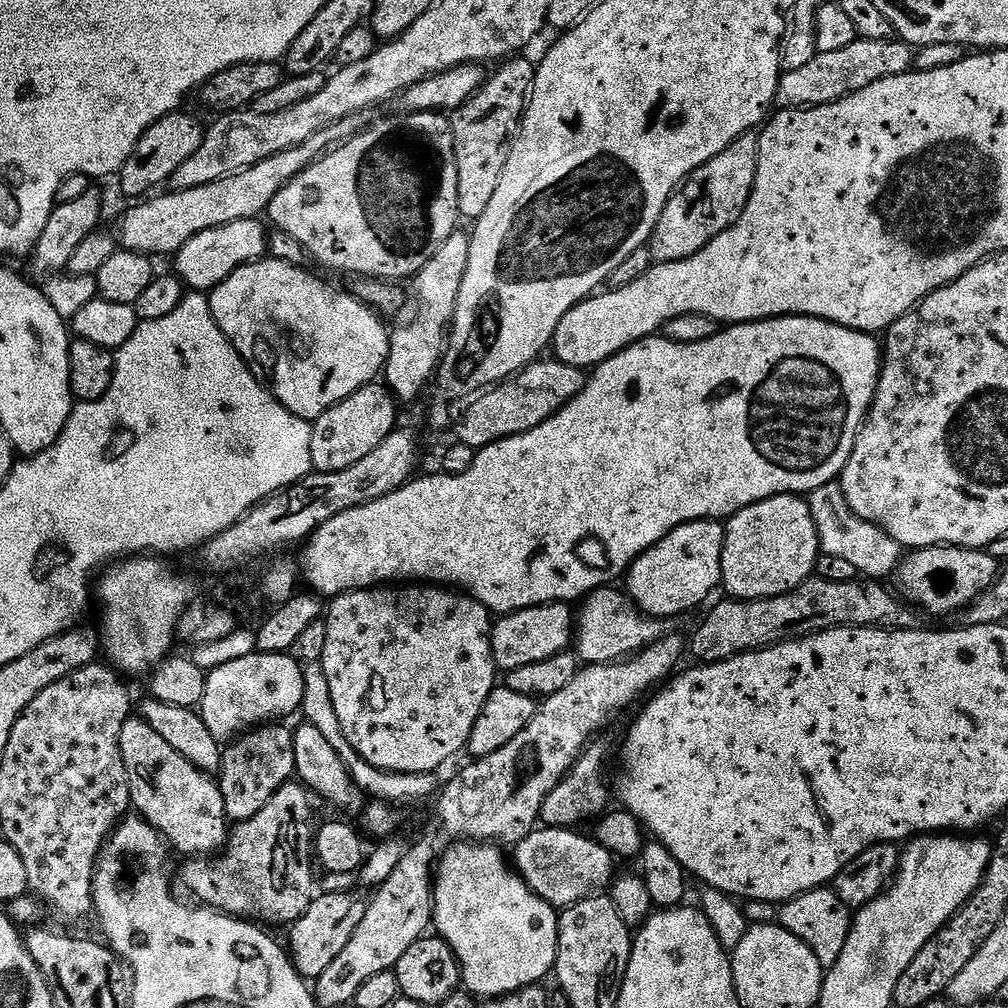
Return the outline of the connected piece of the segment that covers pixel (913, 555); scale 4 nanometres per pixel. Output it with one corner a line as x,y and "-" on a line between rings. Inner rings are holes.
935,544
909,551
901,559
899,576
899,595
909,605
932,616
952,616
955,612
967,610
998,579
998,561
986,550
960,548
956,544

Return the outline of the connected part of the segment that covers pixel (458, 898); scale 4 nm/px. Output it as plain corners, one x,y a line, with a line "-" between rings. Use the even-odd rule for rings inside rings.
456,842
451,845
452,849
445,851
439,857
438,867
434,872
434,887
432,889
432,923
435,935
454,950
454,954
460,963
460,979
462,988
467,995
475,996
480,1000
496,1000
500,996
509,996
523,988
531,988
539,985
540,980
549,979
550,973
556,967
556,951
558,950
558,938
560,937
560,918
557,909
547,904
538,894
530,890
530,886
522,879
520,873
515,871
511,863
504,861
504,856
499,847
492,842

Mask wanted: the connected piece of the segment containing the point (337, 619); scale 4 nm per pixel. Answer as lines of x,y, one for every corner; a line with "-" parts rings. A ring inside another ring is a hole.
373,586
359,592
344,592
340,596
331,597
326,608
326,648
322,650
320,667
326,674
326,682
330,686
330,702
334,702
334,714
340,719
340,732
350,742
350,746
370,766
383,772
401,772
406,774
439,773
440,767
447,760
463,753
468,746
468,739
474,730
474,722
478,722
478,714
482,714
482,706
486,706
486,698
490,698
493,688
497,687
498,669
496,659
492,656
493,613
489,612
482,602
473,596
449,590
444,586

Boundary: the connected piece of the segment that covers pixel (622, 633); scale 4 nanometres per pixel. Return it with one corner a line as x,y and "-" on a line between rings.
616,586
595,588
579,605
580,612
578,608
574,620
574,651
584,664
613,664
616,660
635,656
669,635
667,619
644,615
627,591
618,589

